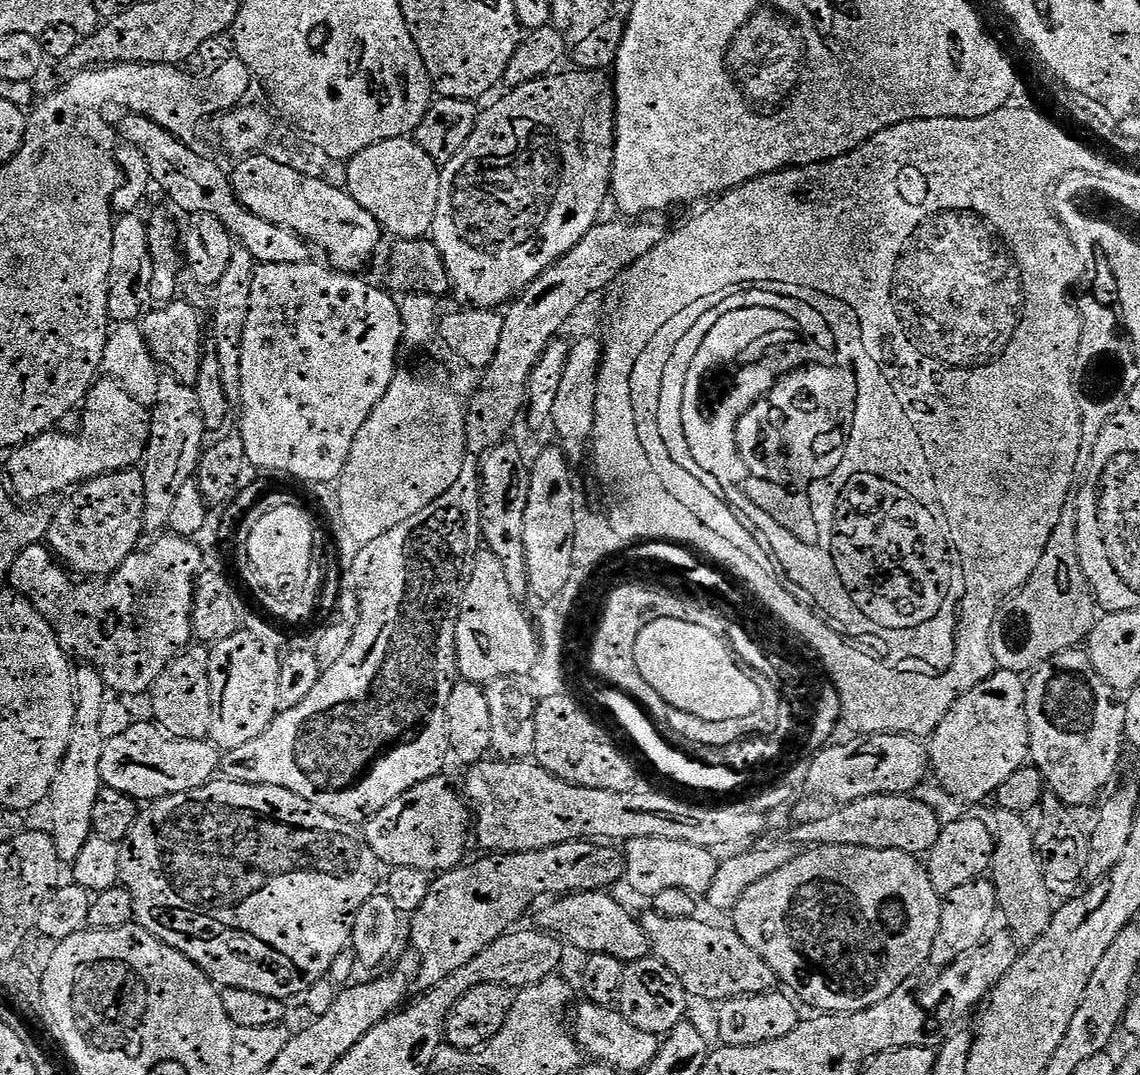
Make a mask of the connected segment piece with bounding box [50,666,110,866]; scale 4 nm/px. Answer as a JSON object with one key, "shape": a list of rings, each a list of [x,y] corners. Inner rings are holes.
{"shape":[[[91,666],[77,667],[74,679],[76,681],[74,730],[50,793],[50,805],[52,804],[50,835],[58,850],[60,863],[64,866],[75,864],[78,854],[82,854],[82,846],[86,846],[86,842],[94,834],[92,815],[102,789],[100,767],[105,742],[98,722],[102,718],[104,701],[110,696],[109,689],[104,687],[103,678]]]}

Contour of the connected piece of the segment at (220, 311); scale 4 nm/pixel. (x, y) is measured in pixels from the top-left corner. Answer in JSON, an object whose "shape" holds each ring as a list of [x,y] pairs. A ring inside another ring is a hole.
{"shape":[[[235,245],[231,252],[230,263],[223,278],[214,286],[214,292],[220,296],[214,302],[214,314],[210,316],[210,332],[216,335],[214,350],[218,354],[218,362],[222,370],[222,382],[229,397],[236,398],[240,394],[240,363],[242,362],[242,334],[246,330],[250,290],[253,286],[255,260],[248,248]]]}

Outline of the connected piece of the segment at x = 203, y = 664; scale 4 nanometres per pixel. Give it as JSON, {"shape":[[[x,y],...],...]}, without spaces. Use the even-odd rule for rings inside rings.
{"shape":[[[192,646],[180,653],[150,689],[155,723],[169,736],[203,740],[212,725],[212,691],[208,673],[209,649]],[[200,647],[200,648],[196,648]]]}

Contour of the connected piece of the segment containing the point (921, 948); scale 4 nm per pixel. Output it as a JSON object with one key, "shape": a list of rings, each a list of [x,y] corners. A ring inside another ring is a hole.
{"shape":[[[829,844],[809,847],[797,854],[786,866],[774,870],[774,874],[754,882],[754,886],[750,886],[746,890],[746,894],[742,894],[742,898],[730,913],[731,927],[736,929],[742,942],[746,942],[746,946],[753,948],[766,961],[770,970],[774,970],[777,981],[781,985],[785,984],[783,987],[797,1001],[803,1002],[805,1000],[810,1007],[817,1008],[815,1011],[820,1014],[861,1012],[878,1002],[882,1002],[882,998],[890,998],[890,994],[894,994],[894,990],[905,987],[909,983],[907,980],[924,963],[927,965],[932,959],[934,938],[938,938],[942,896],[941,893],[934,890],[928,877],[927,867],[921,861],[919,864],[916,860],[919,859],[913,853],[902,850],[874,850],[873,848],[830,846]]]}

